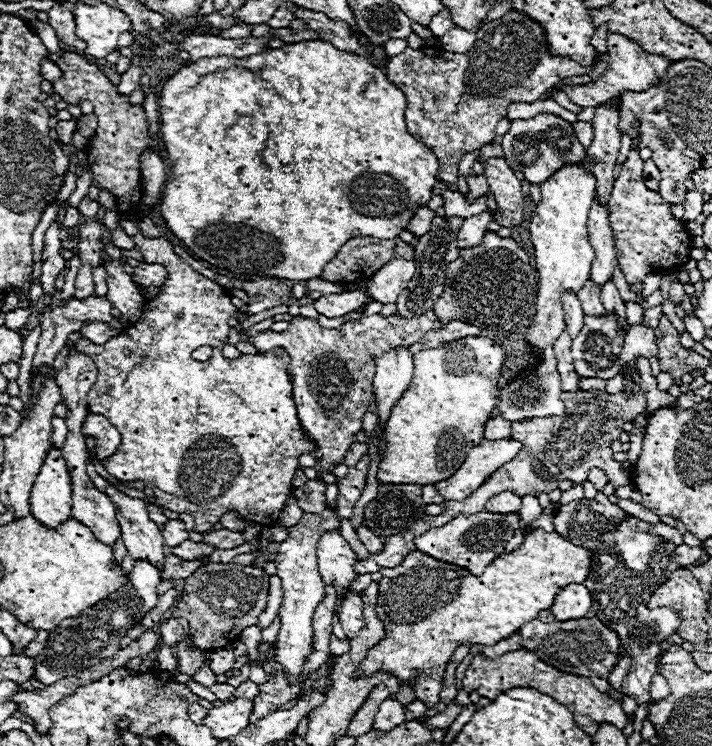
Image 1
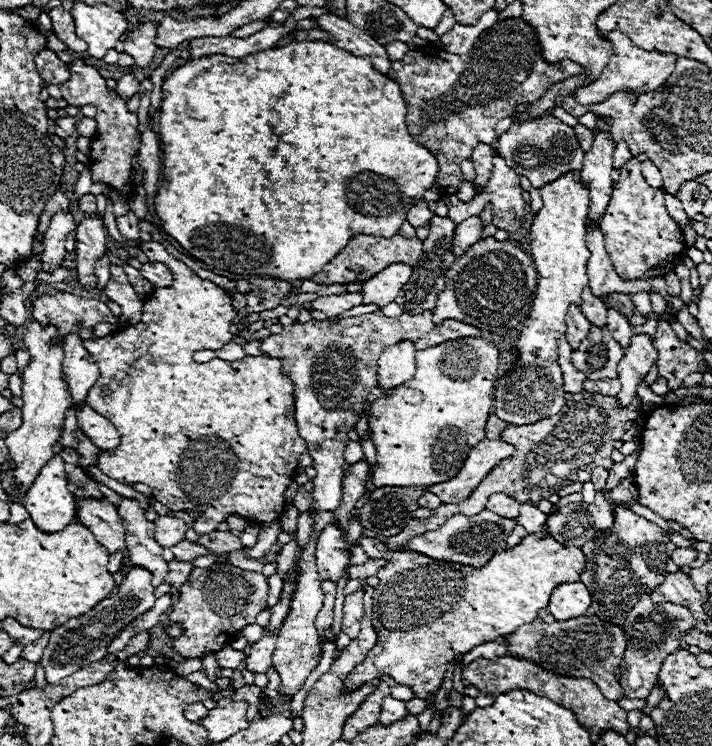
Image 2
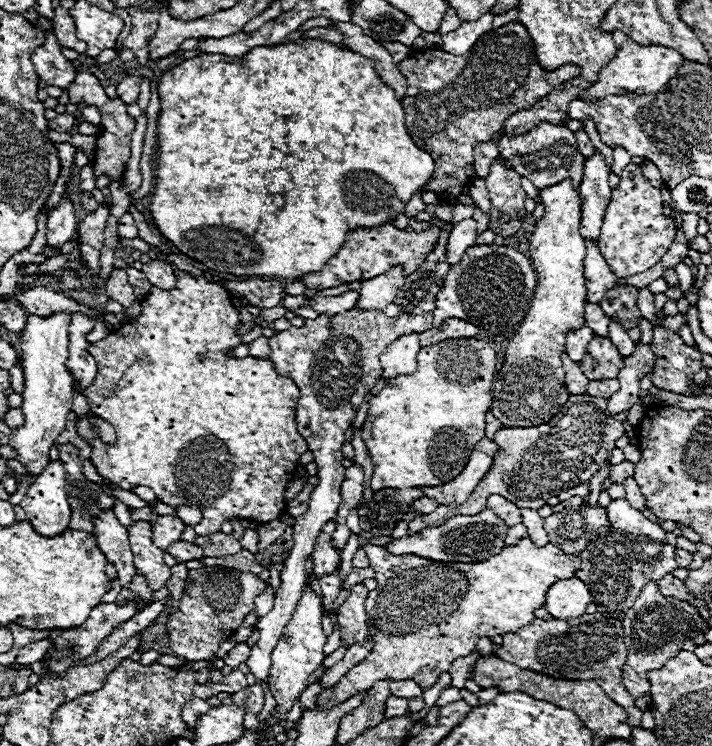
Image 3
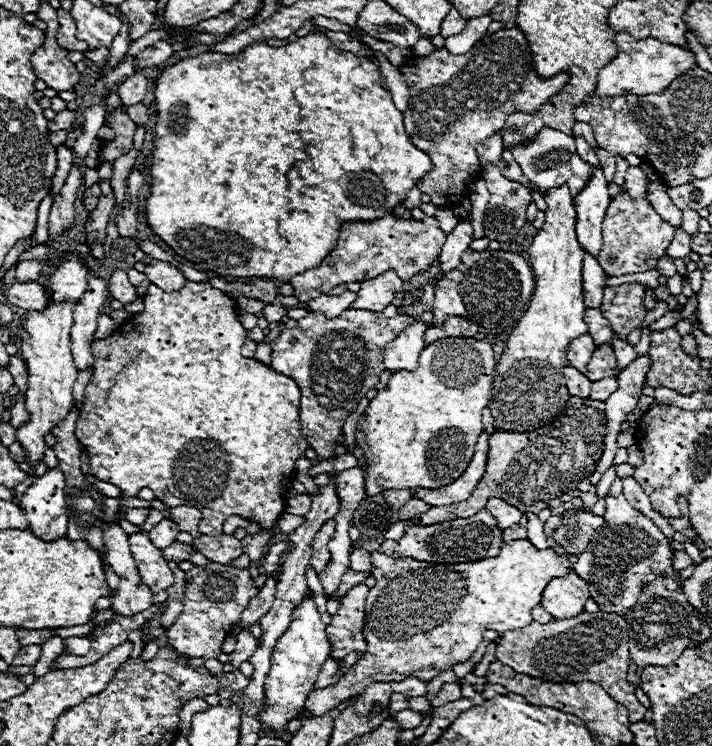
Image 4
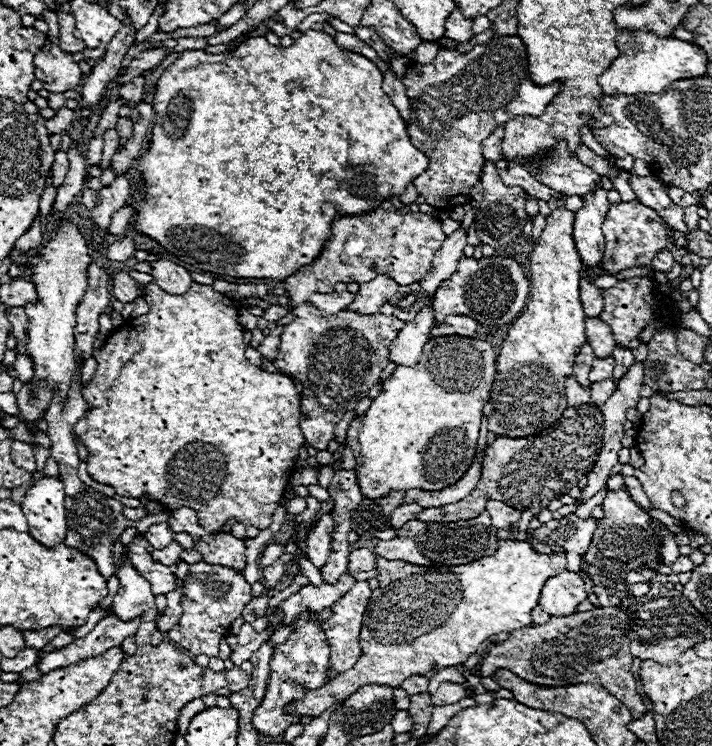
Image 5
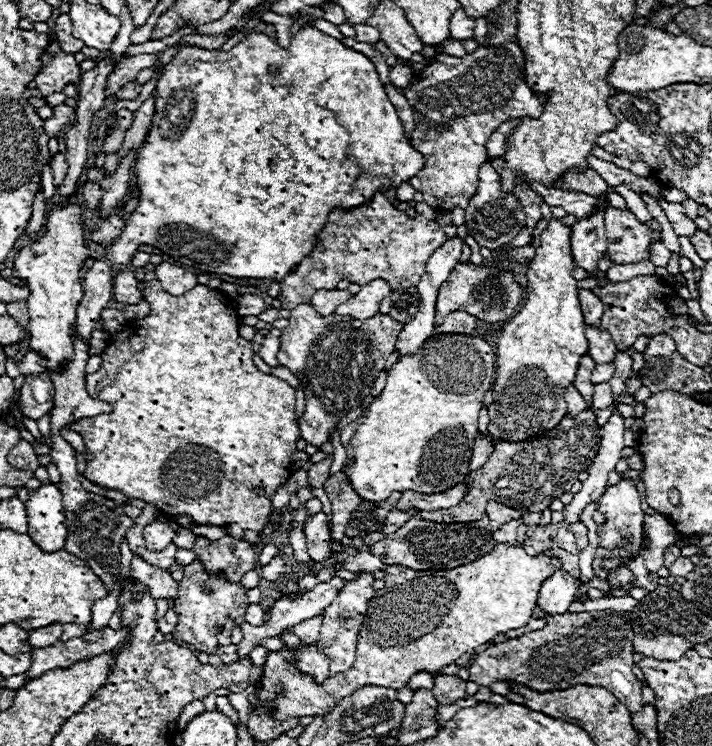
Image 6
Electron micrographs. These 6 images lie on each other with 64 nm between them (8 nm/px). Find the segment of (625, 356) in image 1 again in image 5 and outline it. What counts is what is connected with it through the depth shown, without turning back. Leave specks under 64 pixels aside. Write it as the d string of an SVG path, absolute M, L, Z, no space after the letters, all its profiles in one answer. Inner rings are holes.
M634 362L632 368L630 368L630 370L624 374L624 378L618 382L616 392L606 400L606 404L604 404L604 408L602 408L602 412L604 412L602 450L600 450L600 456L598 456L598 460L596 460L596 466L594 466L592 472L588 474L588 486L582 490L582 496L580 496L582 502L586 502L588 498L592 498L592 496L606 484L606 480L608 480L608 476L610 476L610 468L612 468L614 464L618 464L618 452L620 452L620 448L622 448L620 438L622 438L622 434L624 434L626 412L638 404L638 400L640 400L640 388L642 388L642 386L644 386L644 362Z

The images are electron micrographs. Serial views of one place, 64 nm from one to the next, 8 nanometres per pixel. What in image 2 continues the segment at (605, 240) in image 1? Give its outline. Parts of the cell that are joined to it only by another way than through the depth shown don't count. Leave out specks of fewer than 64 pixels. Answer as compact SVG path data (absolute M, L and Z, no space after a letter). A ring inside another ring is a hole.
M600 224L598 228L590 228L590 232L586 234L586 240L588 240L588 250L592 252L590 260L588 260L588 278L590 278L590 288L594 292L594 296L602 296L602 294L608 294L608 292L624 292L624 294L636 294L636 292L660 292L660 294L666 294L666 280L664 278L654 278L652 282L650 280L634 280L634 282L624 282L612 262L610 262L610 256L606 252L606 242L604 242L604 234L600 230Z

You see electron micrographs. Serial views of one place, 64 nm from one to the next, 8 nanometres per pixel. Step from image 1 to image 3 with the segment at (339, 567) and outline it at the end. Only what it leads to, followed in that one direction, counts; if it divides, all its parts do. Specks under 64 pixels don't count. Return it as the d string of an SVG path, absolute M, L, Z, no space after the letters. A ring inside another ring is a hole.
M326 522L324 528L320 530L316 544L314 544L314 552L312 552L312 560L314 560L314 574L326 576L326 574L334 574L336 570L340 570L340 554L336 552L336 548L332 546L332 534L336 530L334 522Z

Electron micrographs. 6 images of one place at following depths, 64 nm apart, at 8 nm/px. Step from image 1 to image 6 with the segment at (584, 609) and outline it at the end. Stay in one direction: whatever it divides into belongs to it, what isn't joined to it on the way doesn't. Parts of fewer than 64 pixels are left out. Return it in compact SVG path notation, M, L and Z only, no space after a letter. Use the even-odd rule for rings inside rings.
M556 570L548 580L544 580L538 596L538 606L546 614L566 614L570 604L578 600L576 592L582 584L568 572Z

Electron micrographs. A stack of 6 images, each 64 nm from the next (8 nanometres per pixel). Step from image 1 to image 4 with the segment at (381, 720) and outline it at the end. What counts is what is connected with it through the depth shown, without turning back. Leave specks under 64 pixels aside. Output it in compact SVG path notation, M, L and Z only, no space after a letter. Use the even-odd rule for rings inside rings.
M392 694L390 696L390 714L402 712L408 708L408 698L404 694Z

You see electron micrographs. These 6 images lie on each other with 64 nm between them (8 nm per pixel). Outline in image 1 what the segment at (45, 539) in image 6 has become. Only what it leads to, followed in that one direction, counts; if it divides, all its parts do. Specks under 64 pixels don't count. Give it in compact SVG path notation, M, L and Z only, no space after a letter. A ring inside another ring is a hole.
M56 446L50 448L46 460L38 472L36 484L32 486L32 516L42 524L56 528L70 518L72 510L72 490L70 490L70 472L66 468L64 452Z

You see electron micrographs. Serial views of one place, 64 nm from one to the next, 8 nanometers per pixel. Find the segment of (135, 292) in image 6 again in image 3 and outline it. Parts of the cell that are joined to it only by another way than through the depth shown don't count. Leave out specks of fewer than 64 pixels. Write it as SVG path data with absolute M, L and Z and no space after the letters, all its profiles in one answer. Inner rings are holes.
M122 268L112 270L112 274L106 282L106 296L124 306L124 314L130 322L136 320L136 316L140 316L140 302L134 294L134 288L128 282L126 270L122 270Z

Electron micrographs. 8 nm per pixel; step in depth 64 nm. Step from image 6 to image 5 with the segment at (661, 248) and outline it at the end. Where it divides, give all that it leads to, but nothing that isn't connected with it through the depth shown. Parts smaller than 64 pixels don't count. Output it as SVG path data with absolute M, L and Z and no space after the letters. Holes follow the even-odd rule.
M668 250L658 252L656 254L656 260L652 260L652 268L656 272L670 272L672 266L674 266L674 258L672 258L672 254Z

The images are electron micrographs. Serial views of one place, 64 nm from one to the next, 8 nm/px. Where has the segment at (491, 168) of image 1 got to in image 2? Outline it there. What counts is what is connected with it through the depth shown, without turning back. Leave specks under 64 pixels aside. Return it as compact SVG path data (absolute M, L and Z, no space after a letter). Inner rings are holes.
M500 156L492 158L492 176L486 186L492 202L492 224L508 232L520 228L526 206L518 178L520 176L510 166L506 166Z

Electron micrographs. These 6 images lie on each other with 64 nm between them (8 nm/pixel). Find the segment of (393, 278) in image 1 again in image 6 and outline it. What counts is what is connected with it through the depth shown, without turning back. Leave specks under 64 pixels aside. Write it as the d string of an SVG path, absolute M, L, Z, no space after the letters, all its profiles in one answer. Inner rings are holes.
M378 278L378 280L372 280L368 284L362 286L362 290L358 294L352 296L352 300L348 300L348 304L342 304L336 314L340 316L354 316L358 320L364 320L364 318L370 318L374 314L378 314L378 308L380 308L380 302L392 294L392 286Z

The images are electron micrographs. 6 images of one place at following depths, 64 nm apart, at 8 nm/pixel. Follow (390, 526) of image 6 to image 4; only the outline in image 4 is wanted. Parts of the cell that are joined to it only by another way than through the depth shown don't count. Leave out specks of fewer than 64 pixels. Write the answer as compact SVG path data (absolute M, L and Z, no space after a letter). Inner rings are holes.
M412 498L412 500L408 500L408 504L404 504L404 508L400 508L400 520L410 520L412 516L424 514L424 512L428 512L430 508L432 508L432 506L426 504L424 500Z

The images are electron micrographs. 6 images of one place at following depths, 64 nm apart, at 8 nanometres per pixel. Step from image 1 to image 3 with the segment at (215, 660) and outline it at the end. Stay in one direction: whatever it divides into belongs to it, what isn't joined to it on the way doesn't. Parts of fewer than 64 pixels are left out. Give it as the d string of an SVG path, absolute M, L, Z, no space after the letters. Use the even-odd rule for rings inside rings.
M244 642L244 644L238 644L236 648L232 648L230 652L226 652L226 654L222 656L222 660L224 660L226 666L238 668L238 664L240 664L240 662L246 662L248 656L250 656L250 646Z

